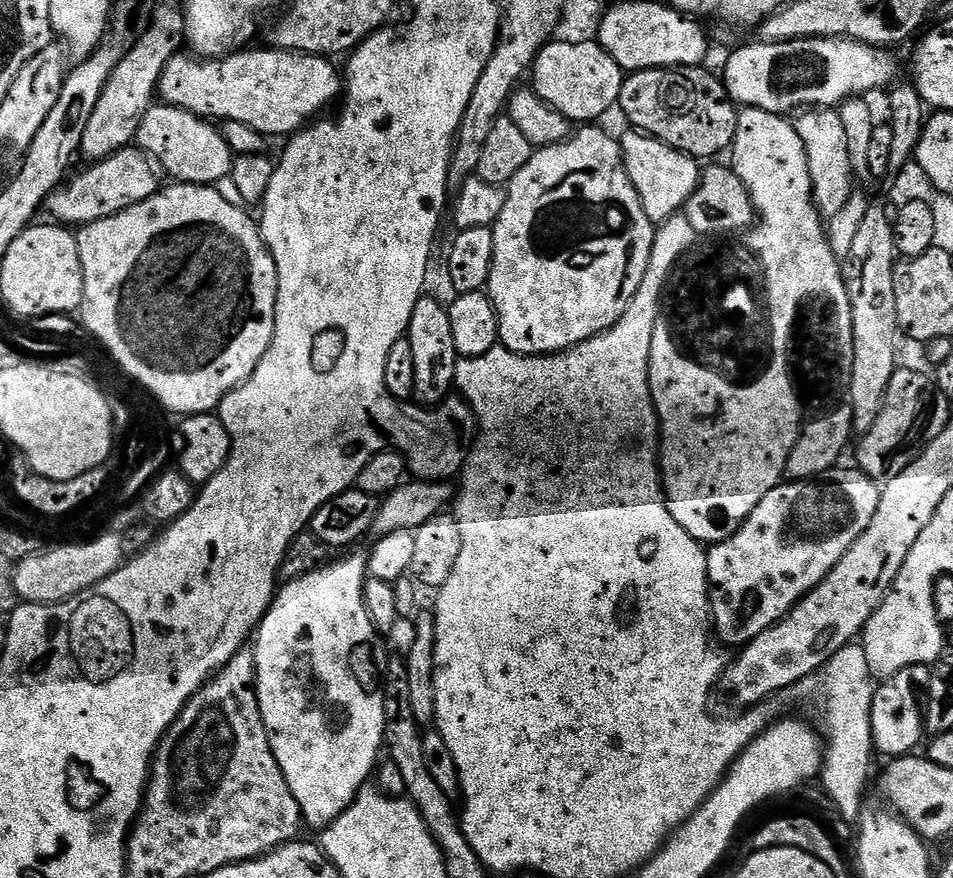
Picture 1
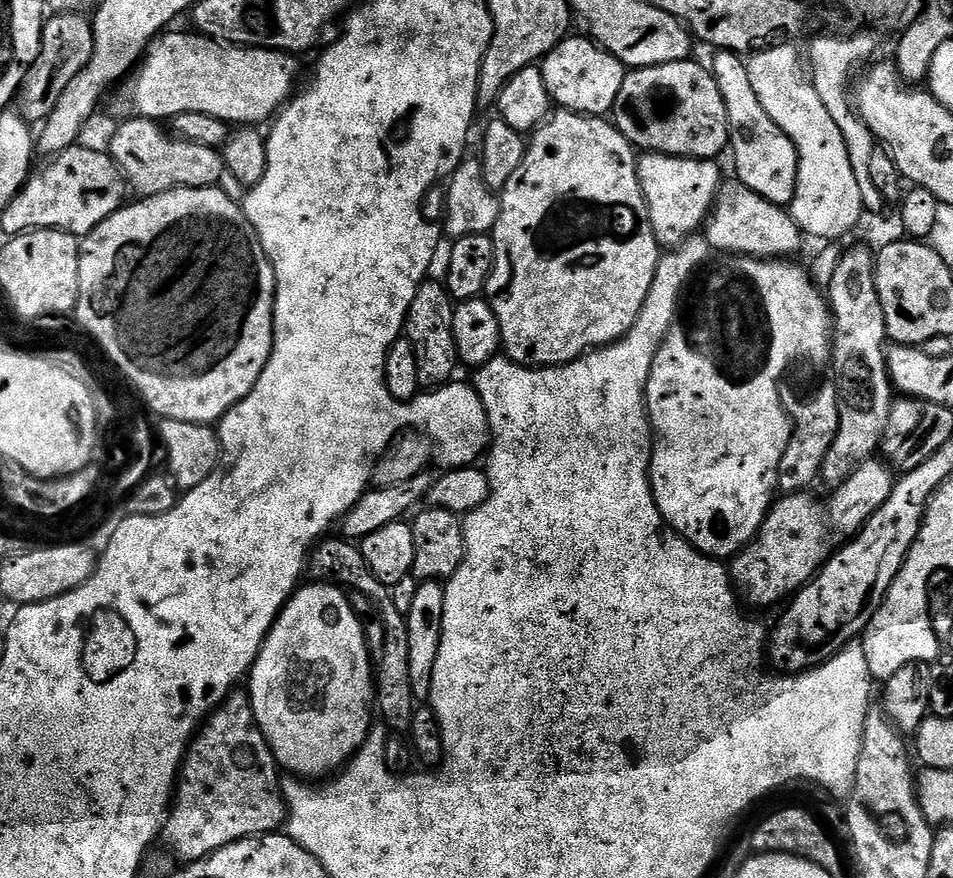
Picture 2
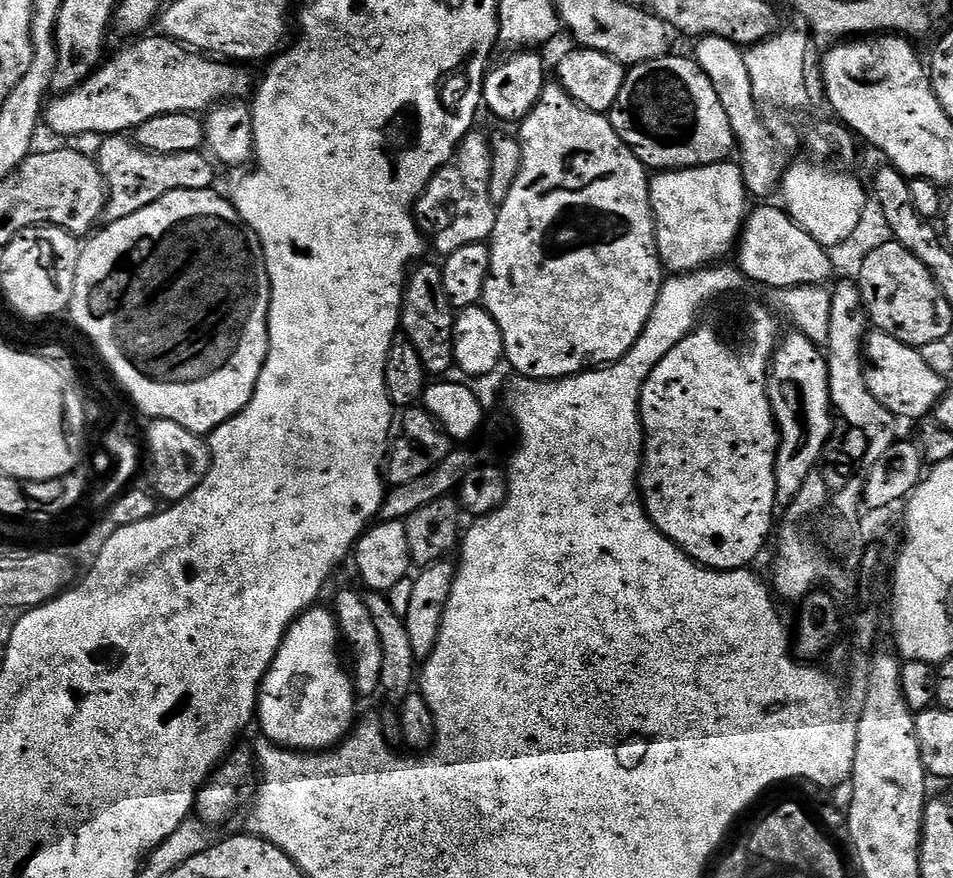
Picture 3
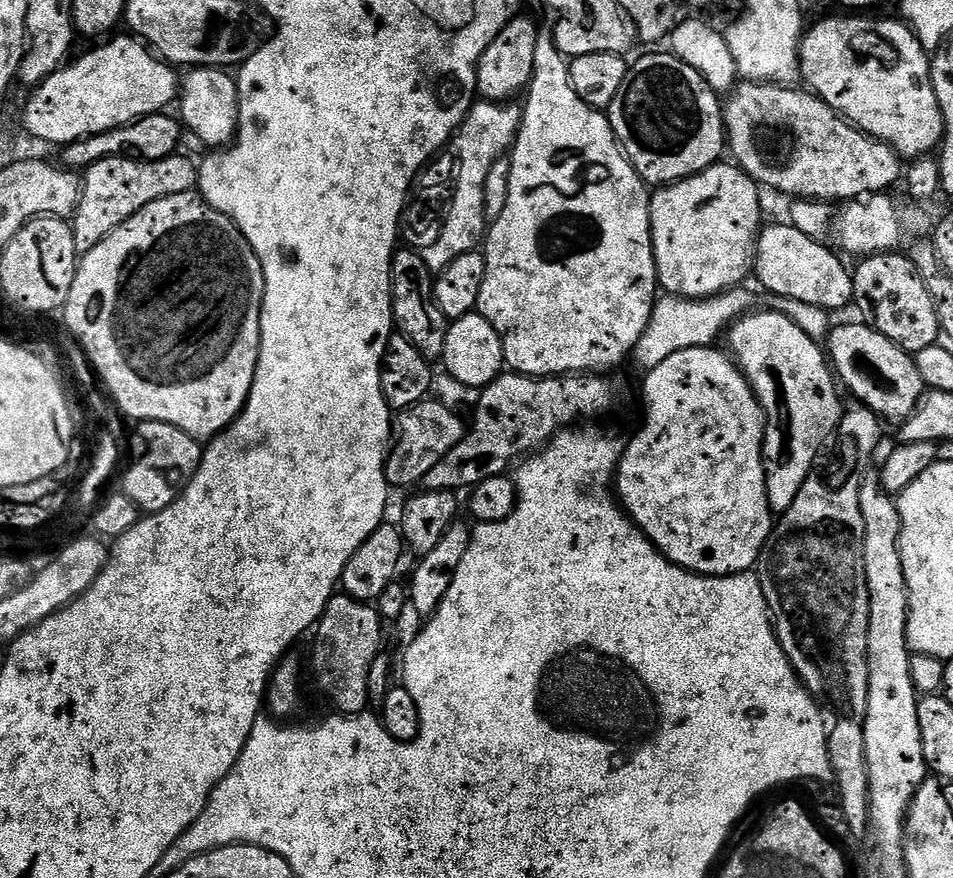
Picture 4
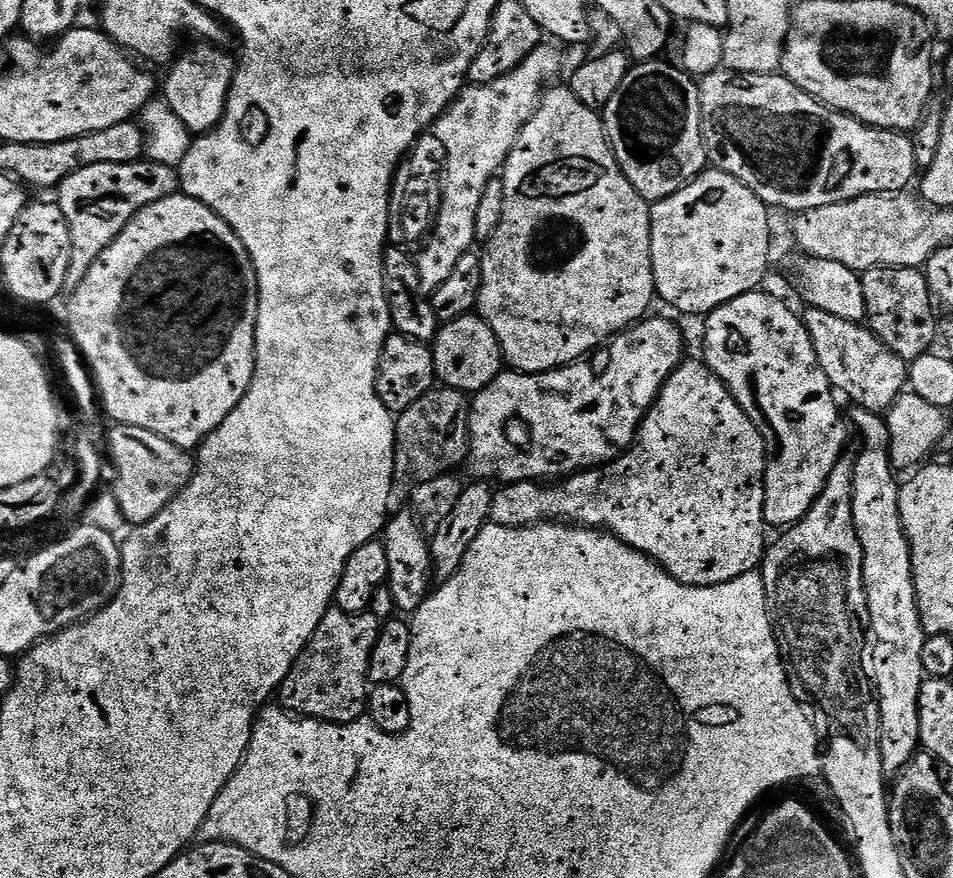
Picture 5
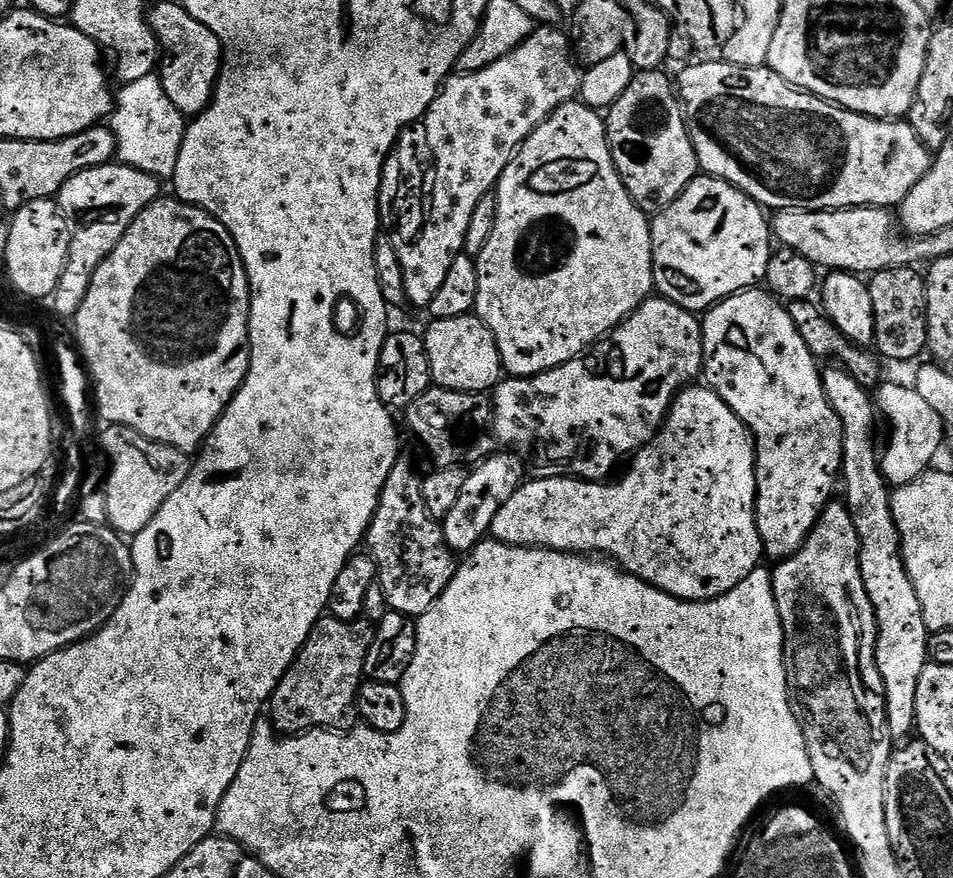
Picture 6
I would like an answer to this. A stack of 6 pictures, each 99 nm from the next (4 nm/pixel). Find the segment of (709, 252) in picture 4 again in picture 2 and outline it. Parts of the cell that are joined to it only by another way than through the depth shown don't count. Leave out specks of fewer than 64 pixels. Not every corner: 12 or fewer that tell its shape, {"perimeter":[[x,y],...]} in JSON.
{"perimeter":[[643,153],[636,173],[656,241],[703,229],[716,160]]}

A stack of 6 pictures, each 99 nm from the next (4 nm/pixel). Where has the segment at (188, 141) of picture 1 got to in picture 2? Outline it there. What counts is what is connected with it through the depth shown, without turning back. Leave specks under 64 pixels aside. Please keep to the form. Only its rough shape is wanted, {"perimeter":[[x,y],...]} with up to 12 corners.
{"perimeter":[[138,115],[106,145],[137,197],[215,188],[224,157]]}

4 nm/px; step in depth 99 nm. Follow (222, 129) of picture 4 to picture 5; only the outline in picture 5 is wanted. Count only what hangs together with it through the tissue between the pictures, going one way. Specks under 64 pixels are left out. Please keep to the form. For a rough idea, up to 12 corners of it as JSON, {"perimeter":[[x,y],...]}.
{"perimeter":[[200,44],[171,61],[162,98],[193,134],[224,116],[234,60]]}

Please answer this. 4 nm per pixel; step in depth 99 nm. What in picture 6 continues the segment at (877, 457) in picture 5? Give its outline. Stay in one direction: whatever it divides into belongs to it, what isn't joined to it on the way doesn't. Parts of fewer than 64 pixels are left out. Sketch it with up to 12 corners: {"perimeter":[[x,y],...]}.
{"perimeter":[[843,366],[822,386],[842,422],[842,500],[876,611],[893,741],[916,726],[930,633],[904,565],[878,409]]}

